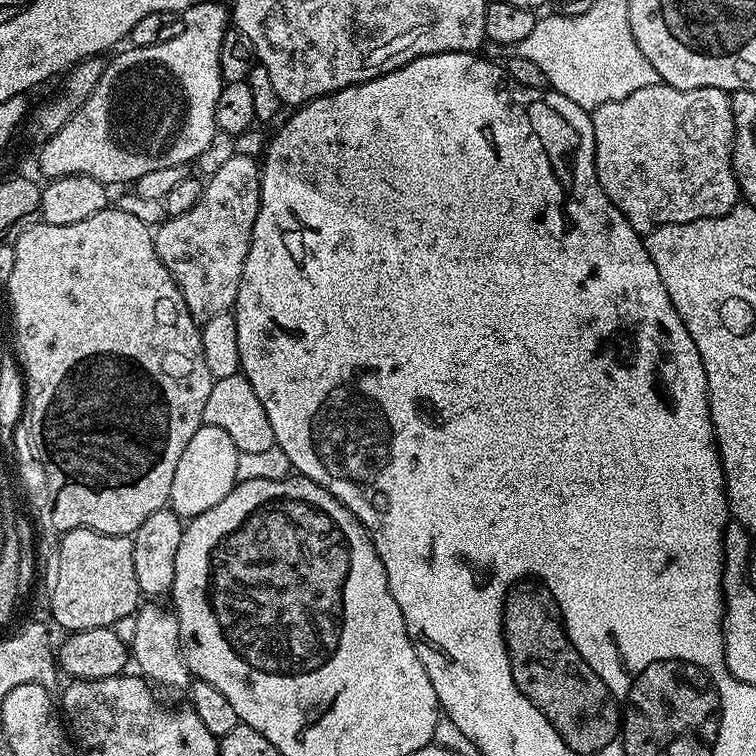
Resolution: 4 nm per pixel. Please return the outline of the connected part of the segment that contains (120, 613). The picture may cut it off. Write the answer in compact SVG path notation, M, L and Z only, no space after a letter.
M75 528L63 533L60 546L58 582L52 586L52 619L57 629L71 634L82 630L108 630L120 618L133 615L142 603L138 578L134 575L134 546L132 536L102 534L93 528Z

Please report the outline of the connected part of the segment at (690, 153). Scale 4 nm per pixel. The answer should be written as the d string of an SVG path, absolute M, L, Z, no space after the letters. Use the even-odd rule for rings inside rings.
M657 82L642 90L634 90L634 94L626 98L591 109L590 115L594 126L598 182L606 198L618 206L636 232L647 234L663 224L725 216L741 199L732 169L732 143L736 131L729 93L717 88L678 90Z

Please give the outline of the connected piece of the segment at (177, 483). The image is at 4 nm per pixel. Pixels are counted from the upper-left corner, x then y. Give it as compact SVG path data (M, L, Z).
M203 423L199 430L186 442L186 450L182 450L182 458L174 469L174 486L170 486L170 506L182 518L191 518L210 510L210 506L218 506L226 494L237 484L238 454L234 441L226 430L218 430L218 426Z

